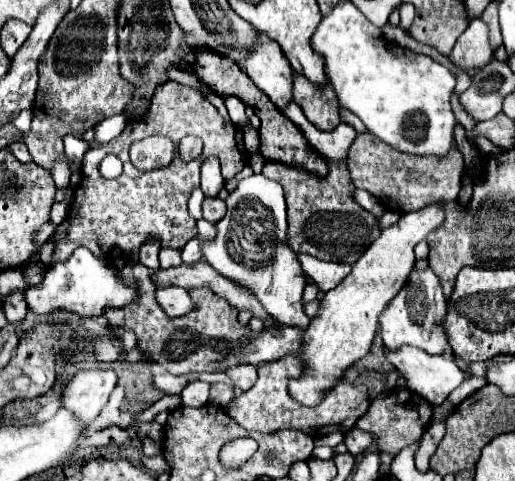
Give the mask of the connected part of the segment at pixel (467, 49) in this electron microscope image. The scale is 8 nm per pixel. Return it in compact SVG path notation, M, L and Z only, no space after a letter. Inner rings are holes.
M475 17L469 23L469 27L461 33L449 59L453 65L461 67L465 73L473 73L475 69L481 69L489 63L491 59L489 29L479 17Z

